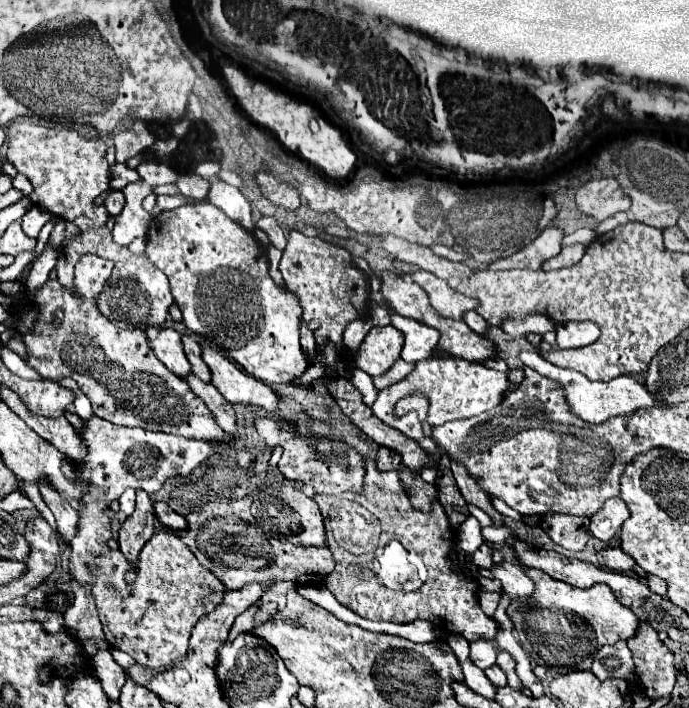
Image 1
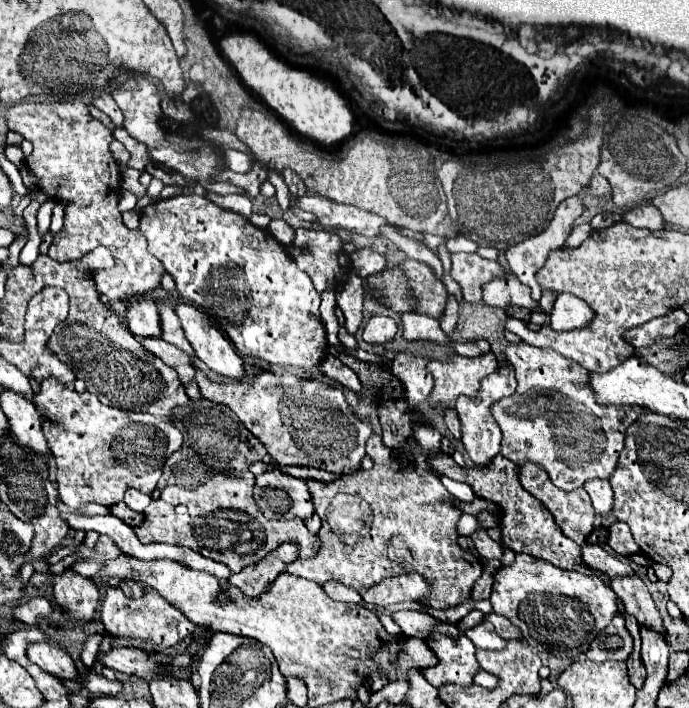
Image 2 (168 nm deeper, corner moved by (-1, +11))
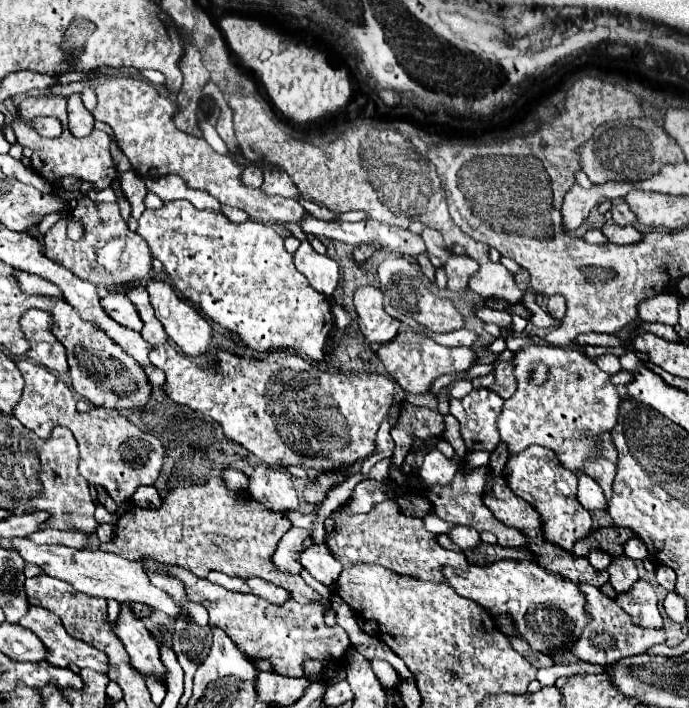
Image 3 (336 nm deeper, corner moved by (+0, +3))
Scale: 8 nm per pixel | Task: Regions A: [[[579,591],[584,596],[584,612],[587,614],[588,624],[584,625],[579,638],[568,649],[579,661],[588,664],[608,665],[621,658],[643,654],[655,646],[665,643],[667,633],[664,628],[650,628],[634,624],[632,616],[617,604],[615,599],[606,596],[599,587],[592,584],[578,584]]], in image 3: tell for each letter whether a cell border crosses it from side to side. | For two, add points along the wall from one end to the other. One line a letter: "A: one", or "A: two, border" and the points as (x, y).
A: one

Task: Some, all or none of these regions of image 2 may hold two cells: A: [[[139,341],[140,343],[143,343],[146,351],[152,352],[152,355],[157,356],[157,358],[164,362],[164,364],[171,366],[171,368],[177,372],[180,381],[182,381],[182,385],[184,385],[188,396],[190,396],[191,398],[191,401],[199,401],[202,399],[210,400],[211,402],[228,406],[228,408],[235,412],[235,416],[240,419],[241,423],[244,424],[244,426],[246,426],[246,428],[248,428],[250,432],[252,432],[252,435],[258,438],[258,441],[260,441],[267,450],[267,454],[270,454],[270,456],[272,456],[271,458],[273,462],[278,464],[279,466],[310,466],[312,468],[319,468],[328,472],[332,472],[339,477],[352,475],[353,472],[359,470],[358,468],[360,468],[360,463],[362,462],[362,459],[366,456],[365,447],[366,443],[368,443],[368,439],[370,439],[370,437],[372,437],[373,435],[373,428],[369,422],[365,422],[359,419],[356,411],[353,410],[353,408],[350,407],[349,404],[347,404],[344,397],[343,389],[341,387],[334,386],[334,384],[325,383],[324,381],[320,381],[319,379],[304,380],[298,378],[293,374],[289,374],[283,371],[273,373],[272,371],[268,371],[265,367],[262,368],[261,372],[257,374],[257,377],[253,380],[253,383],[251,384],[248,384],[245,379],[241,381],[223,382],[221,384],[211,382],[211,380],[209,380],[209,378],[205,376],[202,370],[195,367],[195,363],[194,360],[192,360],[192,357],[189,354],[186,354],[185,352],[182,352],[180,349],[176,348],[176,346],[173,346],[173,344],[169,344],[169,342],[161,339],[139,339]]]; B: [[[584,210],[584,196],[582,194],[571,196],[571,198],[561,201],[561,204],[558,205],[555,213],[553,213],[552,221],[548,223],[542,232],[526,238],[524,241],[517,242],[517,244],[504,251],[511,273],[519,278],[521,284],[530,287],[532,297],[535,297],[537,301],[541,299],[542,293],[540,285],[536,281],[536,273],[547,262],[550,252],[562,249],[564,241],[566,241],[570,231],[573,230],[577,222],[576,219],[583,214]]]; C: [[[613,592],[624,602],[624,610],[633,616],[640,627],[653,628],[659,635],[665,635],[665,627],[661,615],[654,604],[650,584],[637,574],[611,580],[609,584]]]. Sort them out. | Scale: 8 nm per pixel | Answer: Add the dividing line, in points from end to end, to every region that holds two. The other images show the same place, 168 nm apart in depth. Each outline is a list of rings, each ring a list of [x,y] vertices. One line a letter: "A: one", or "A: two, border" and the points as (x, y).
A: two, border (197, 369), (194, 378), (203, 398)
B: one
C: one

